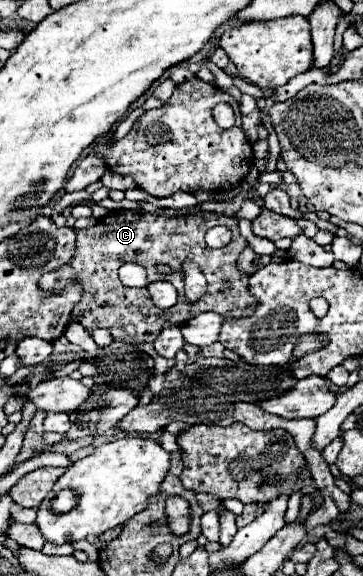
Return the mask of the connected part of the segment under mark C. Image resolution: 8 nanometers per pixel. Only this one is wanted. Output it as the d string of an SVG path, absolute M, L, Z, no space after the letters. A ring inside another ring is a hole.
M118 210L110 212L104 218L98 220L96 226L78 230L76 240L76 254L72 256L66 266L52 270L44 274L38 280L38 286L46 292L62 292L66 284L78 282L82 286L82 300L78 306L74 306L72 320L78 320L88 332L96 328L106 328L114 340L120 340L124 344L144 344L154 342L158 332L164 328L164 324L178 324L184 326L188 320L196 318L202 312L216 312L224 318L242 318L250 316L256 310L256 298L248 290L248 276L244 276L236 268L236 260L240 252L248 246L246 238L238 230L238 220L228 218L224 214L204 212L198 216L158 216L144 210ZM218 226L230 226L232 240L228 246L214 250L204 242L204 234ZM186 260L196 262L206 280L208 280L208 292L202 296L202 300L196 300L196 304L188 304L184 296L184 278L180 276L180 268ZM126 262L136 262L146 268L148 282L166 280L178 290L178 302L176 306L168 310L160 310L152 304L148 298L146 288L126 288L118 278L118 268ZM164 264L170 266L170 274L160 274L156 268Z

